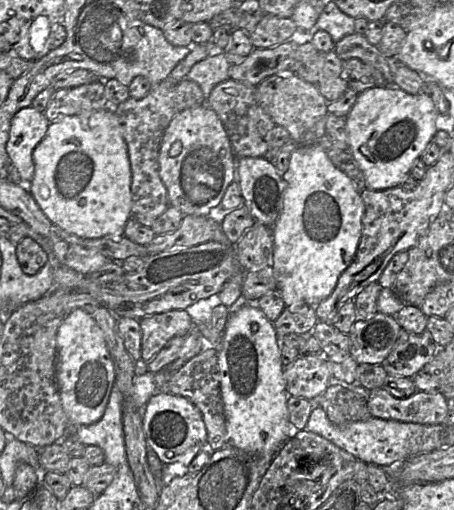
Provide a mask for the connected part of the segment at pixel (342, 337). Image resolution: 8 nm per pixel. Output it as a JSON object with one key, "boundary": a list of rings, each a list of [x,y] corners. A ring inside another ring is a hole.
{"boundary":[[[318,321],[311,334],[319,341],[323,355],[329,363],[341,363],[350,356],[350,338],[331,323]]]}

